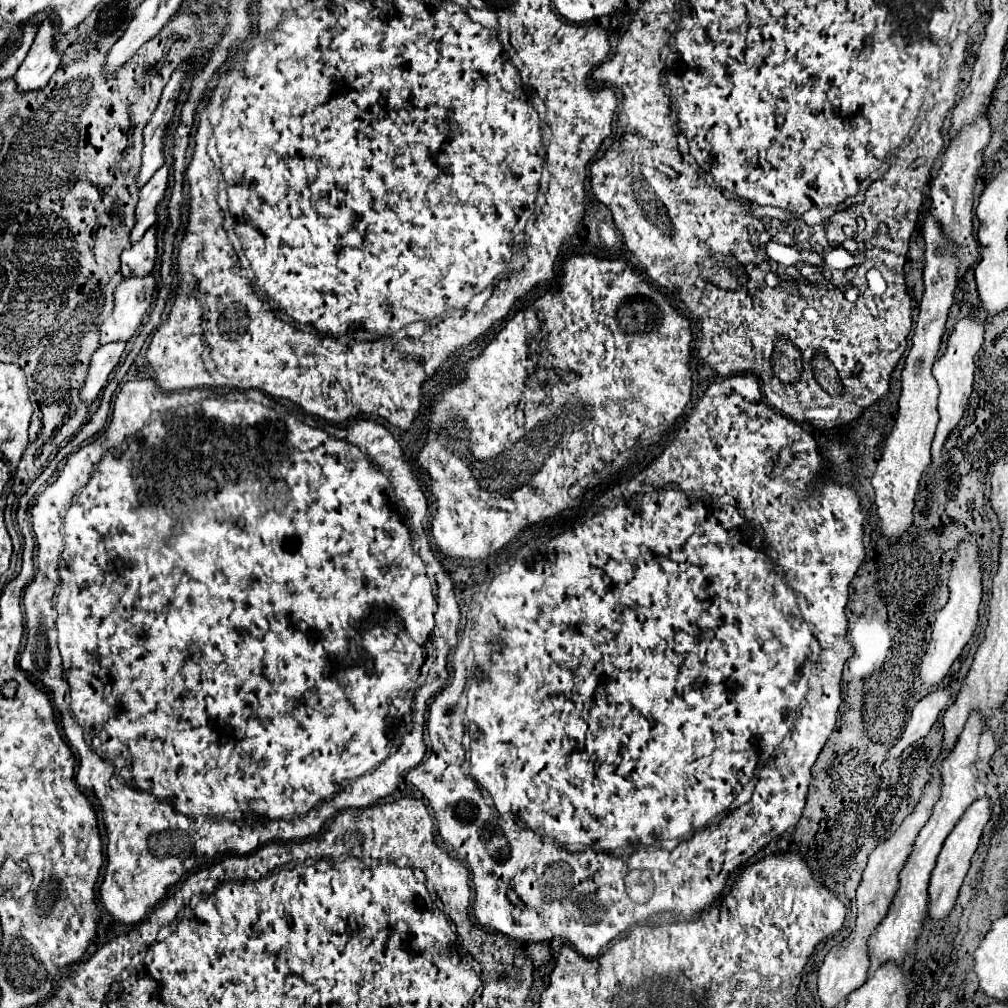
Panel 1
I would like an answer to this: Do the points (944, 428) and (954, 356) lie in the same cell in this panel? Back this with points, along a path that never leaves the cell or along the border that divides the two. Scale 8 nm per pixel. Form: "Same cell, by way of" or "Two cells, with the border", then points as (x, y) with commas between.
Same cell, by way of (953, 392)

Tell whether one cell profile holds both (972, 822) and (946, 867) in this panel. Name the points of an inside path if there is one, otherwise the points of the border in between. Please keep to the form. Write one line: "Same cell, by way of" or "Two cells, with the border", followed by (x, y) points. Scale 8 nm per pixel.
Same cell, by way of (959, 844)

